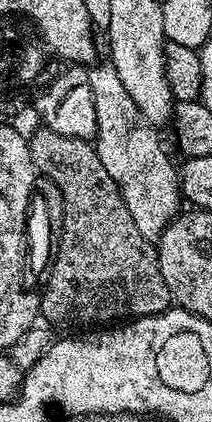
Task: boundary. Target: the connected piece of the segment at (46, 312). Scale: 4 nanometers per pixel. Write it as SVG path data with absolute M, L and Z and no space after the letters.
M44 126L38 129L34 136L28 137L31 162L40 175L42 172L53 179L54 186L61 191L59 203L62 206L62 237L47 268L49 277L45 280L45 289L39 292L39 312L44 323L57 330L93 330L98 326L113 326L118 322L166 312L173 304L173 296L167 290L167 282L163 282L163 274L159 274L154 241L139 234L135 218L131 218L131 210L127 210L127 202L123 202L123 194L119 194L115 178L107 174L103 162L99 162L96 147L80 136L55 134Z

